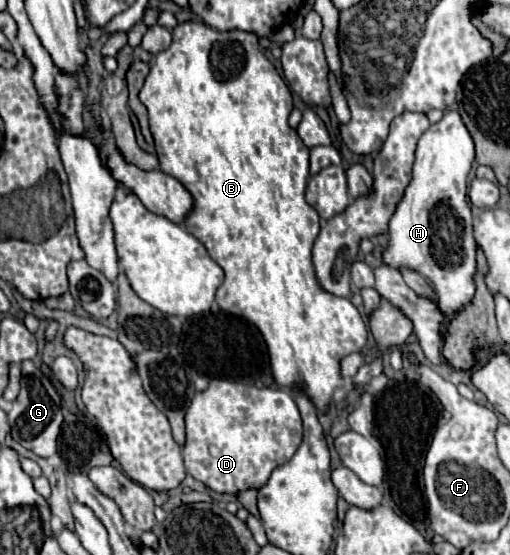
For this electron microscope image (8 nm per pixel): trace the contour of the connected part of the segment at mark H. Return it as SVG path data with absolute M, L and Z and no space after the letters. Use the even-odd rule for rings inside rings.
M445 111L443 119L431 125L419 139L415 151L415 163L411 181L397 203L393 217L387 227L387 245L383 247L383 263L393 269L411 269L423 275L439 293L439 307L445 315L455 315L467 305L471 305L475 297L475 273L477 273L477 241L473 237L473 213L471 203L467 199L467 175L475 161L473 139L463 125L457 111Z

